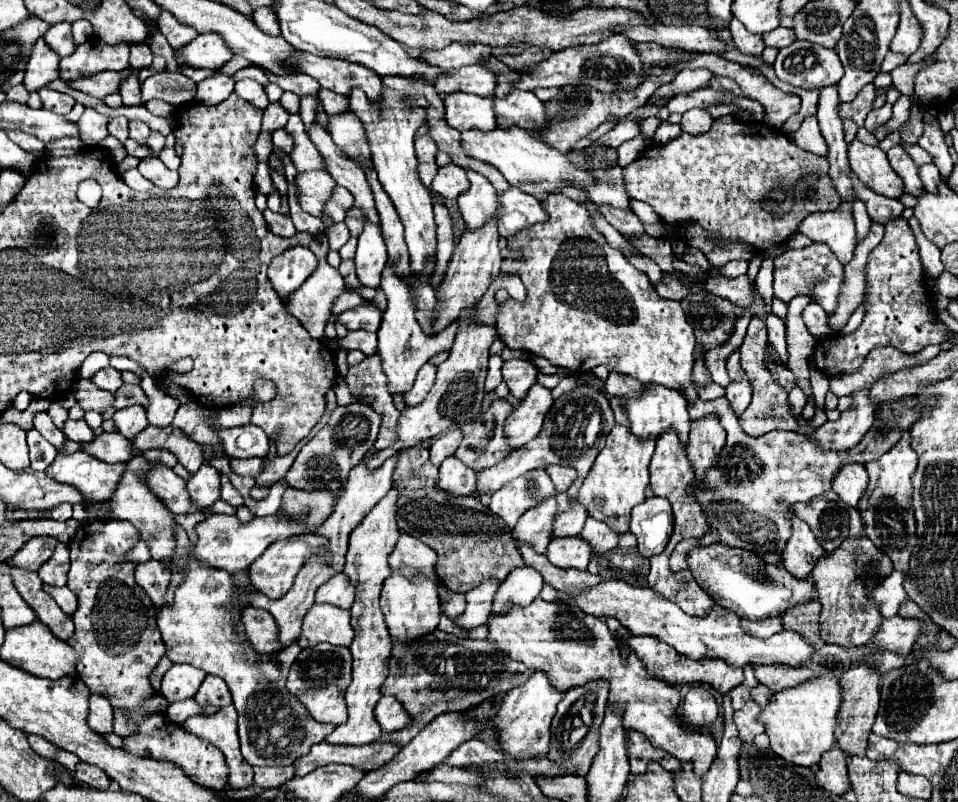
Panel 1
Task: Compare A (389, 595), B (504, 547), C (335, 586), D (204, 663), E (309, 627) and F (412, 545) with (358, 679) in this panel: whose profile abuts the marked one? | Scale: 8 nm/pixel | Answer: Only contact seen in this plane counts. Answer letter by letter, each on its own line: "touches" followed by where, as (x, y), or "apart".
A: touches (382, 611)
B: touches (396, 507)
C: touches (352, 586)
D: touches (329, 733)
E: touches (351, 627)
F: touches (391, 552)

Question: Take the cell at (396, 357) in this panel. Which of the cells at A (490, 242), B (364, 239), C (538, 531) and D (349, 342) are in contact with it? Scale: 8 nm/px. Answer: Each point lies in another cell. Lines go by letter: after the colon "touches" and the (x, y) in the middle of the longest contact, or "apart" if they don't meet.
A: touches (445, 328)
B: touches (381, 274)
C: apart
D: touches (377, 342)

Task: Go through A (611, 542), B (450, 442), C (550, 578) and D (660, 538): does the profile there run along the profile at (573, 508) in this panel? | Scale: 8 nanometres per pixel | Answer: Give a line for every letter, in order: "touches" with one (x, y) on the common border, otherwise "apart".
A: touches (583, 524)
B: apart
C: apart
D: apart

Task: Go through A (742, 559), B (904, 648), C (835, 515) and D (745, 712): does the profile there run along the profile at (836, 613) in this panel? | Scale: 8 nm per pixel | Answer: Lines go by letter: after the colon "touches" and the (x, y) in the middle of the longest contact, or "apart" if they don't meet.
A: touches (815, 586)
B: touches (877, 629)
C: touches (847, 532)
D: apart

